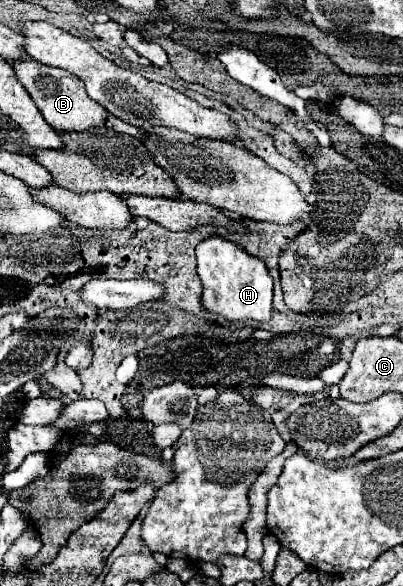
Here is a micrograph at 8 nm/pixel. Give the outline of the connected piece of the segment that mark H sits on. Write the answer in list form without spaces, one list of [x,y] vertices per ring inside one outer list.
[[[217,236],[203,240],[195,248],[195,254],[197,254],[197,274],[203,284],[201,306],[207,312],[219,314],[229,322],[239,322],[239,320],[267,322],[271,320],[273,282],[271,282],[267,266],[259,258],[249,256],[237,244],[217,238]]]

